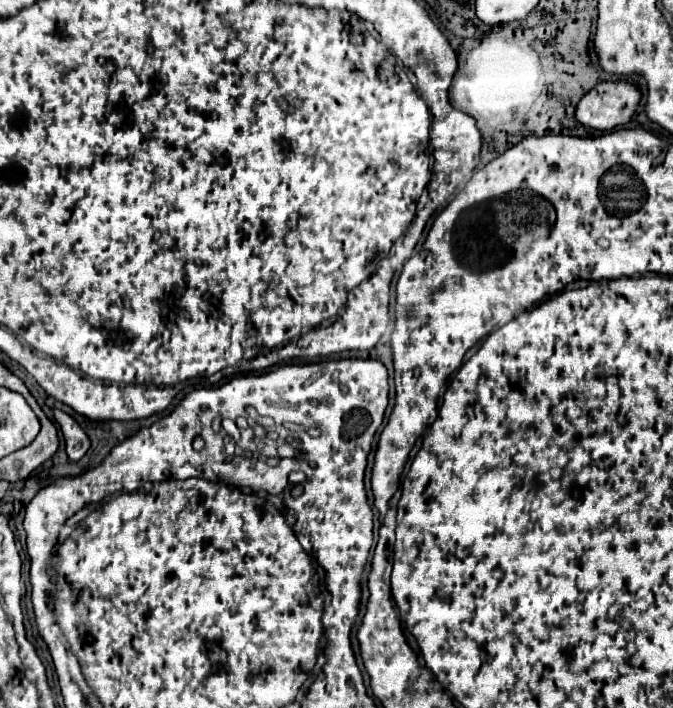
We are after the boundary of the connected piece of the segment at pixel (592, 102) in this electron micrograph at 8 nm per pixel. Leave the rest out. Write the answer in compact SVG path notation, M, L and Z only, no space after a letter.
M600 82L576 106L576 122L594 130L624 126L640 102L640 92L628 82Z

